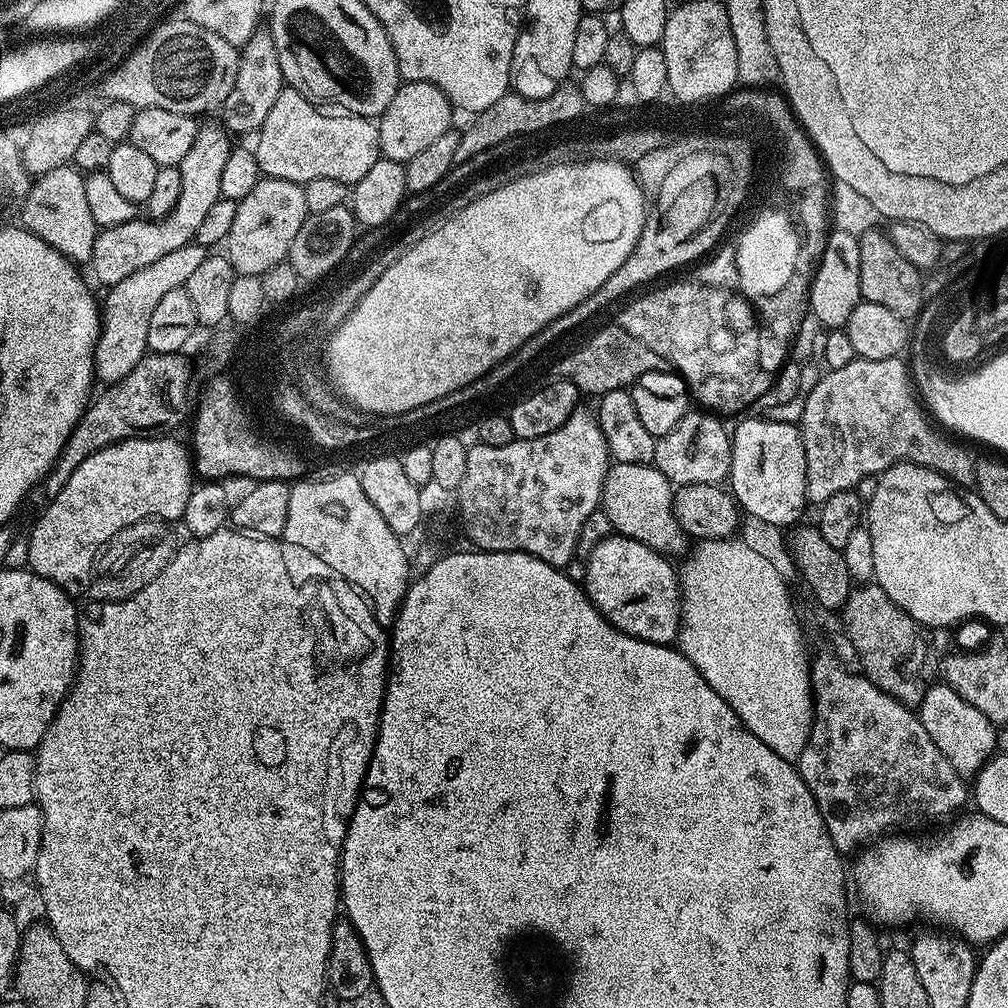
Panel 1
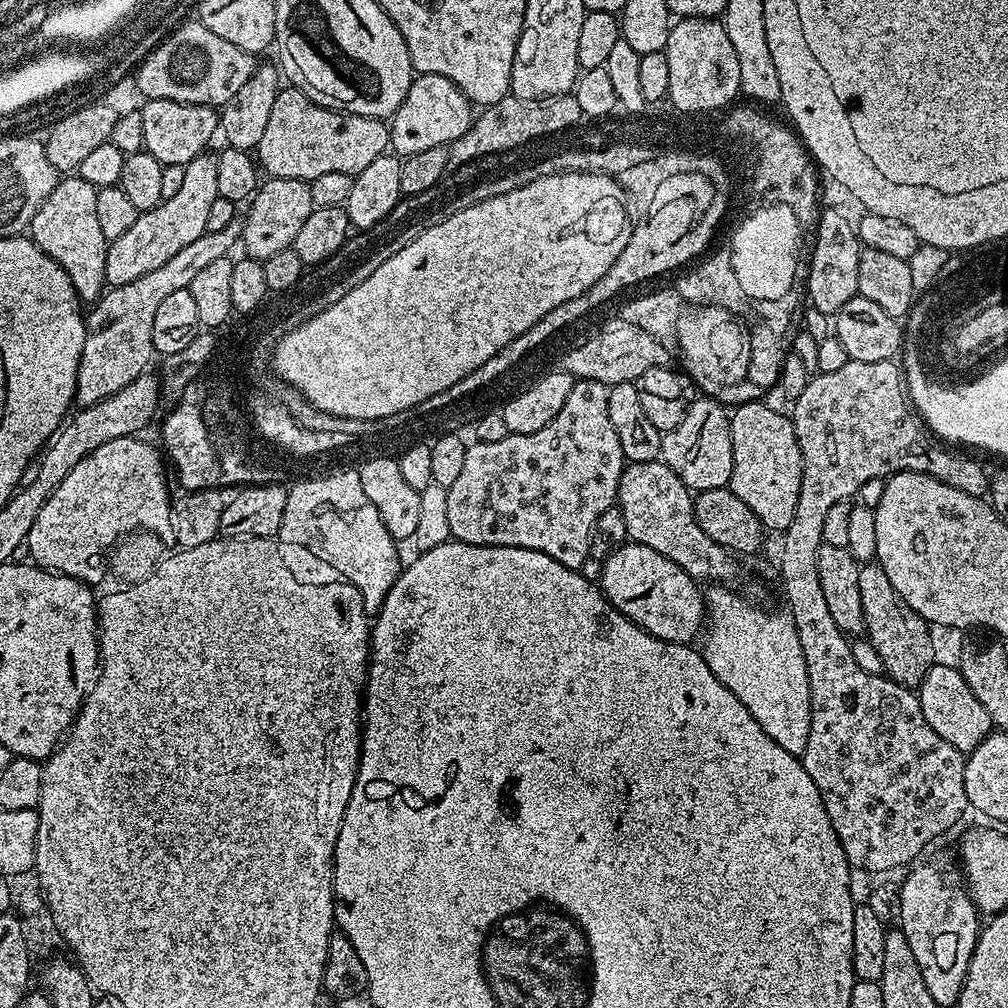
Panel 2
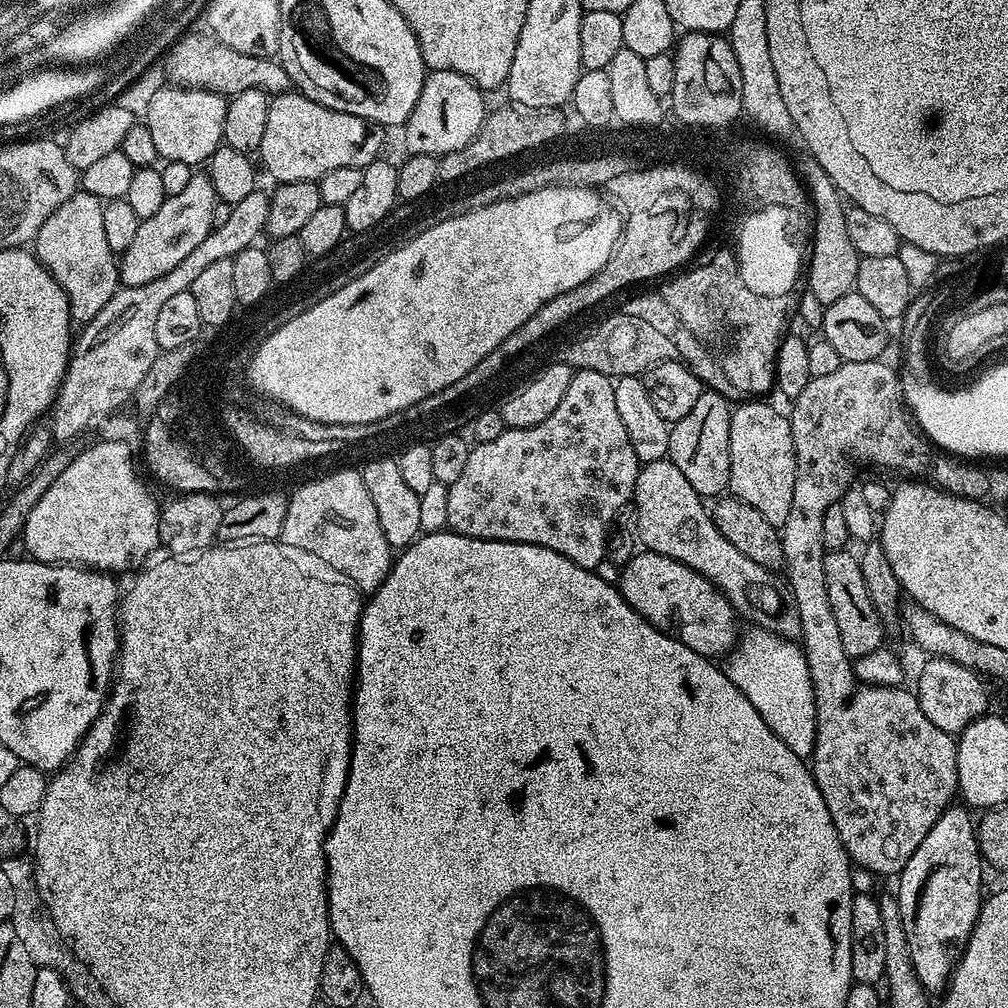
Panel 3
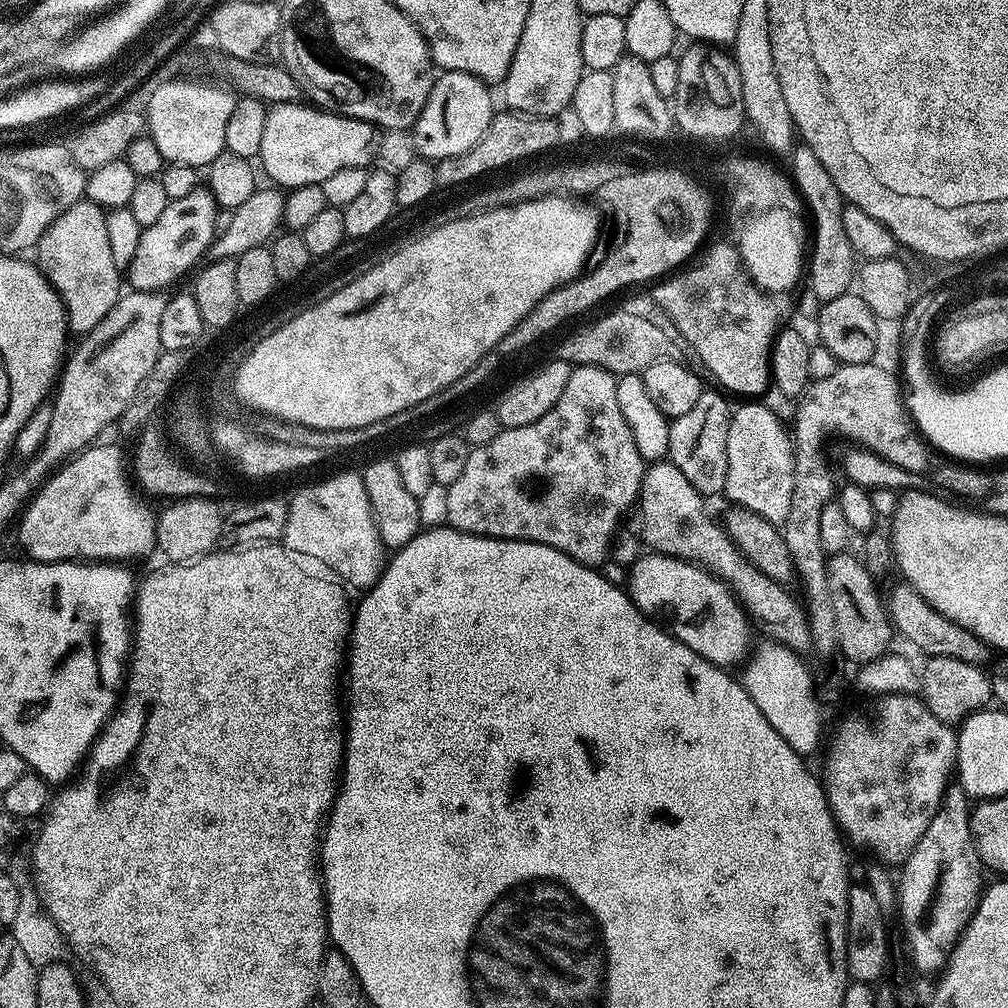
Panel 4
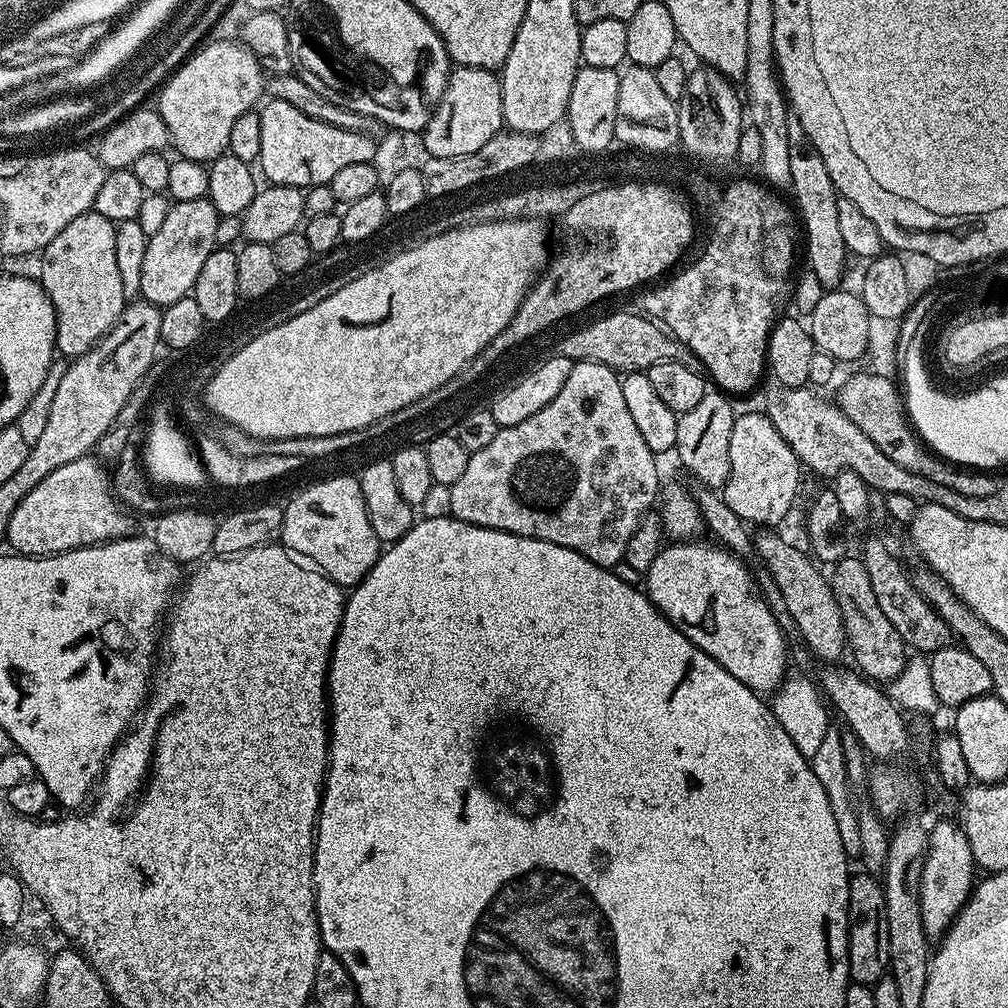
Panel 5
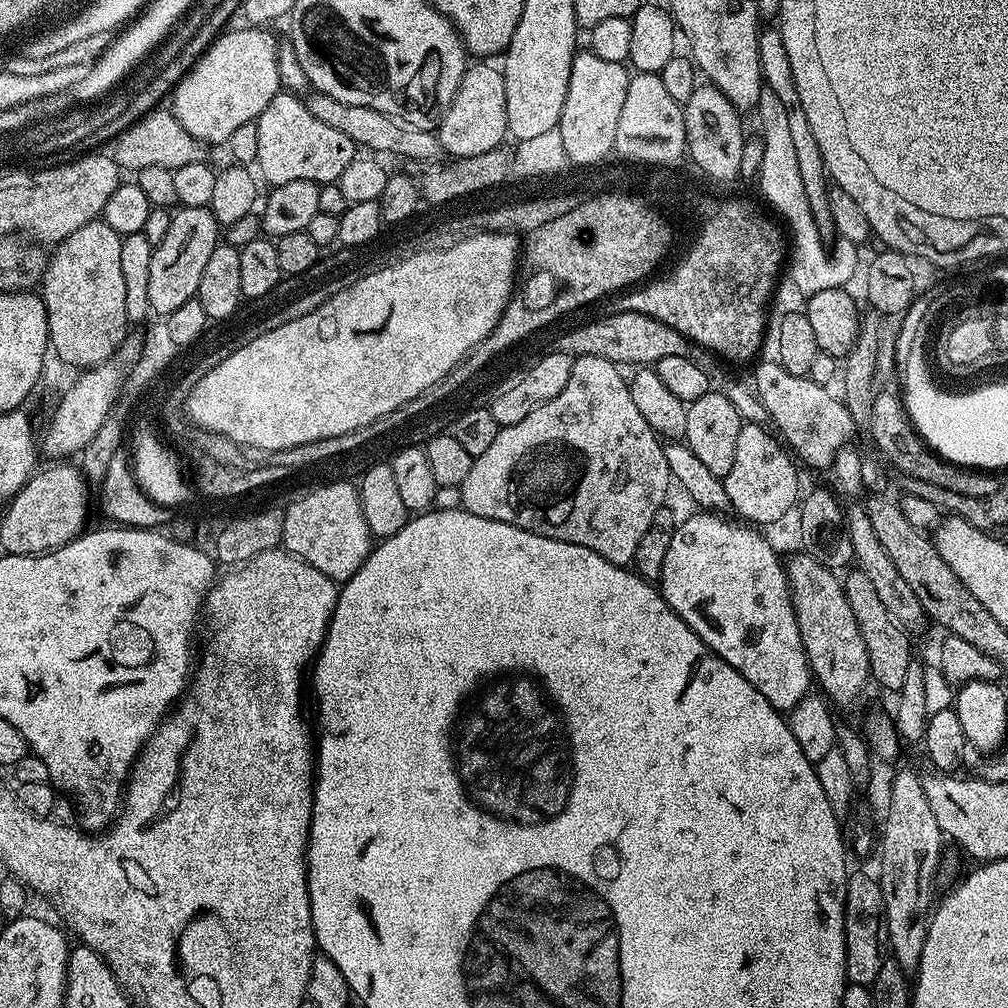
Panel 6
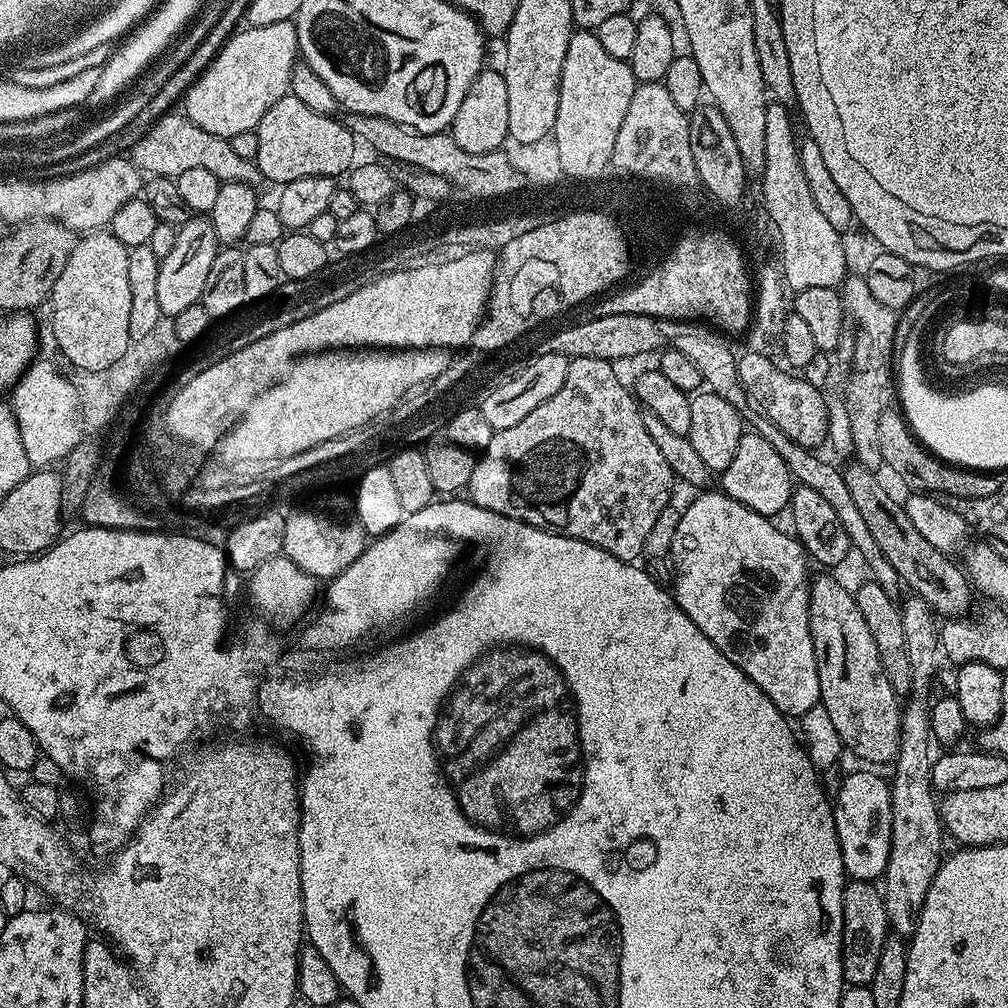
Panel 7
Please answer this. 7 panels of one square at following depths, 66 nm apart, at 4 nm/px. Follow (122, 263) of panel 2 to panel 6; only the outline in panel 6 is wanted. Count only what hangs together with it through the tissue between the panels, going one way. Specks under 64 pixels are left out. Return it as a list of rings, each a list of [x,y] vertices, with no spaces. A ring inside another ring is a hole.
[[[181,207],[171,215],[169,230],[162,242],[153,247],[150,258],[150,306],[160,318],[168,317],[178,310],[178,306],[196,299],[198,282],[202,282],[202,270],[222,236],[211,207]]]

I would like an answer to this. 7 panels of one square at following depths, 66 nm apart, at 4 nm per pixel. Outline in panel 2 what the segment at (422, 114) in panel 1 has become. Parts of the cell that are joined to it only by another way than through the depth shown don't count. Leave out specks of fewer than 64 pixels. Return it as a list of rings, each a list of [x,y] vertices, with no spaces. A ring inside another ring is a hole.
[[[442,74],[413,75],[410,90],[402,98],[402,106],[390,117],[390,148],[395,155],[407,158],[422,154],[422,150],[434,150],[451,145],[470,130],[474,119],[474,105],[450,78]]]

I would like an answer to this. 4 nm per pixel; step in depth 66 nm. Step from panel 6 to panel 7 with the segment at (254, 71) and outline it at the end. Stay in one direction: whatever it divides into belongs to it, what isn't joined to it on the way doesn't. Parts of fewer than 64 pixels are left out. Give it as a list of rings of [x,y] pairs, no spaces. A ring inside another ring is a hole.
[[[292,20],[274,22],[265,28],[241,27],[222,46],[218,58],[214,58],[214,62],[210,62],[208,69],[190,86],[182,101],[183,115],[188,116],[194,126],[202,126],[206,134],[215,136],[230,138],[234,134],[255,130],[266,110],[291,93],[292,71],[298,63],[299,50],[296,25]]]

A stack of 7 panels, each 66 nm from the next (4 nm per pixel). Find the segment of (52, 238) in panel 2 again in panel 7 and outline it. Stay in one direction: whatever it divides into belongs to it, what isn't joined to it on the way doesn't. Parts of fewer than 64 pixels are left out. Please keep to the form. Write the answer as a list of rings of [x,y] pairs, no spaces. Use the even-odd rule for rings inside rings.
[[[108,230],[81,235],[66,262],[66,270],[62,270],[62,274],[58,274],[58,282],[54,282],[50,297],[50,321],[53,324],[54,337],[57,338],[59,355],[64,360],[68,359],[73,369],[106,370],[118,362],[118,358],[125,354],[128,345],[133,342],[130,338],[130,281],[126,279],[128,250],[129,247]]]

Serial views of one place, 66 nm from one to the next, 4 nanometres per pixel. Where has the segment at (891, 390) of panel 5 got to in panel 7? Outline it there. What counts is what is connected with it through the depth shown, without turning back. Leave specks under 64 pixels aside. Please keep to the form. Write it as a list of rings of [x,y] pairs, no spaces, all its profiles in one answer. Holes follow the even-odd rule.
[[[887,410],[881,414],[879,427],[879,445],[882,446],[882,458],[888,468],[900,480],[909,484],[909,489],[917,493],[931,493],[937,497],[956,496],[957,498],[986,498],[998,490],[1001,477],[991,471],[976,471],[975,468],[959,467],[935,456],[917,439],[909,427],[903,411]]]

